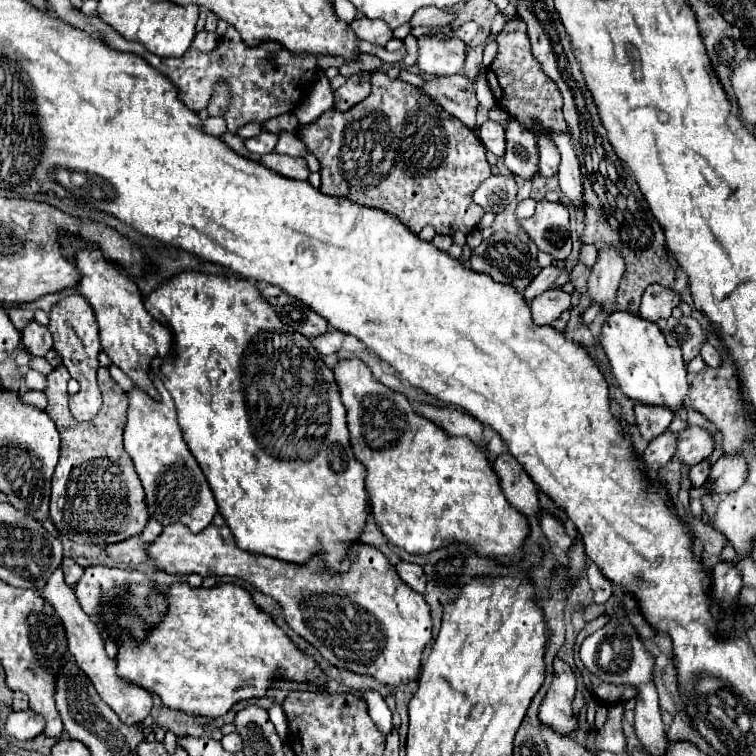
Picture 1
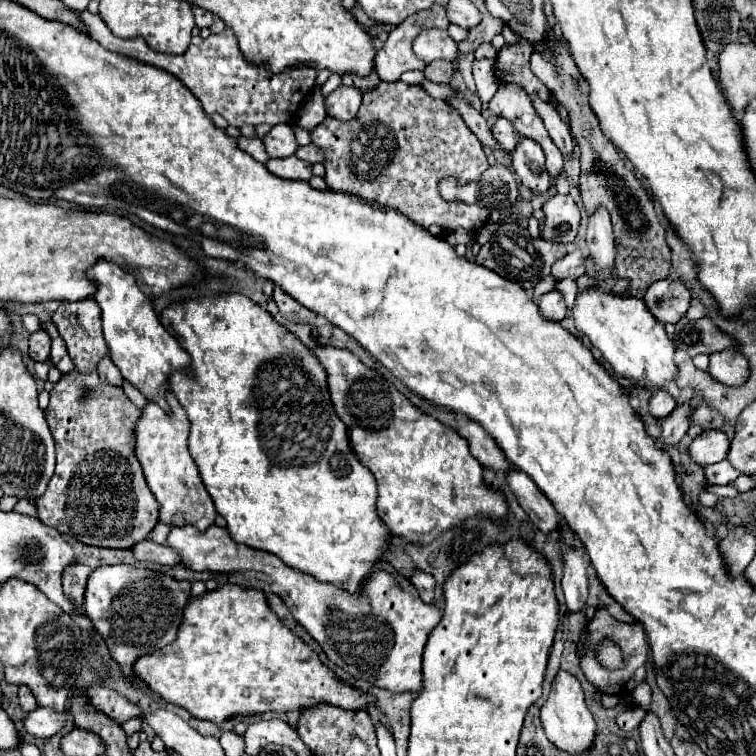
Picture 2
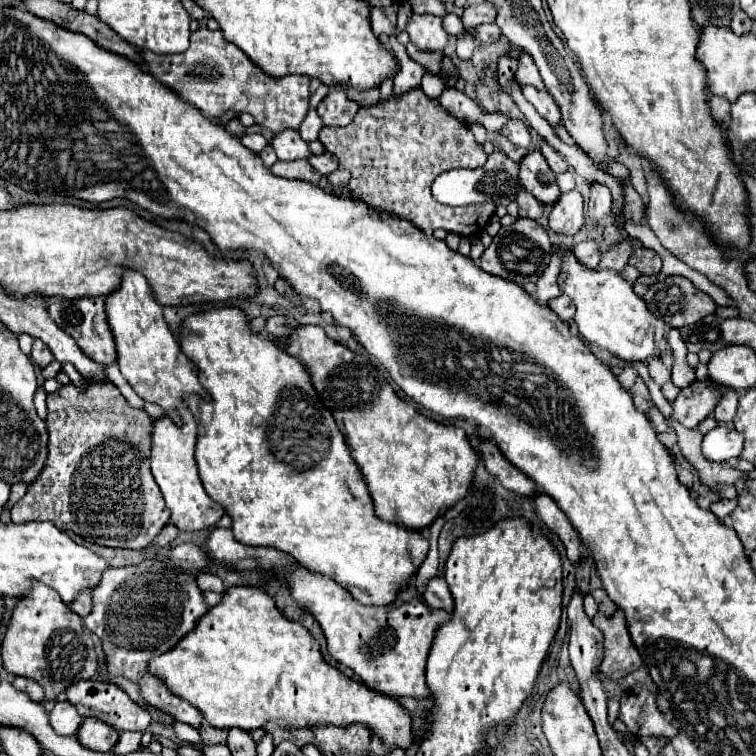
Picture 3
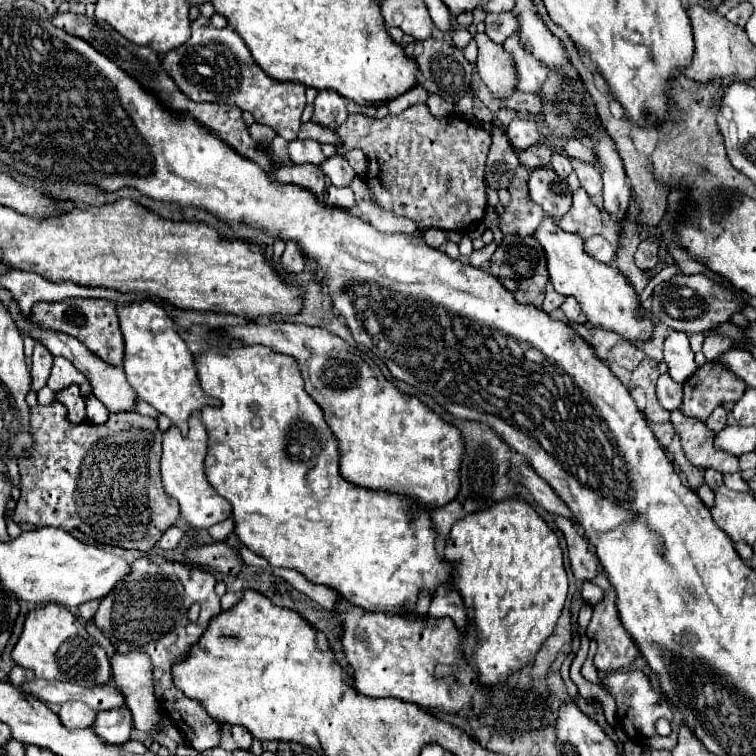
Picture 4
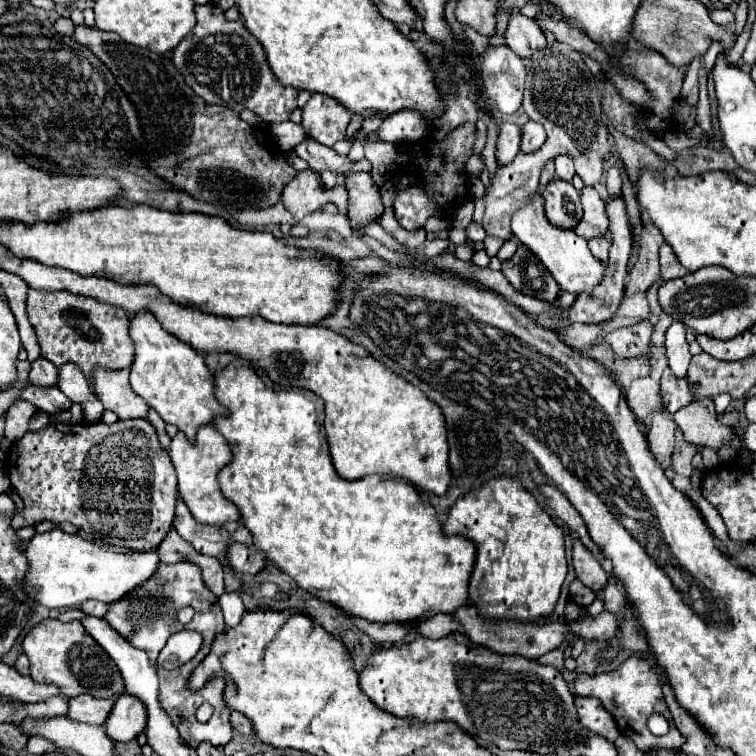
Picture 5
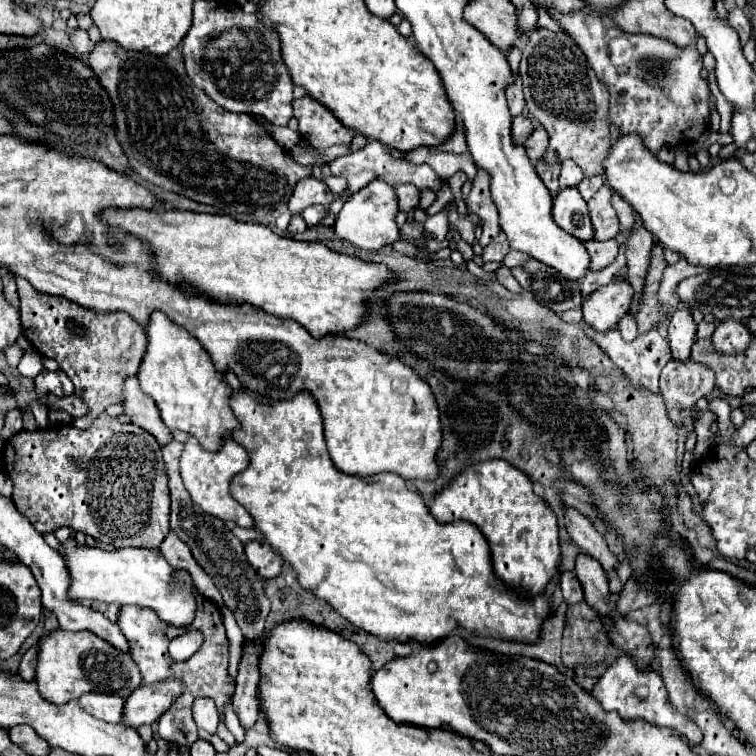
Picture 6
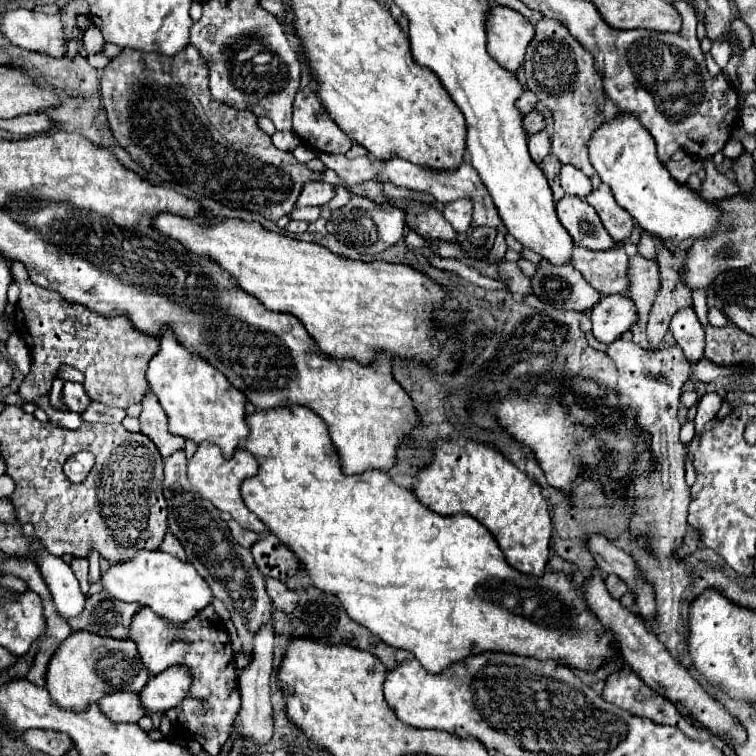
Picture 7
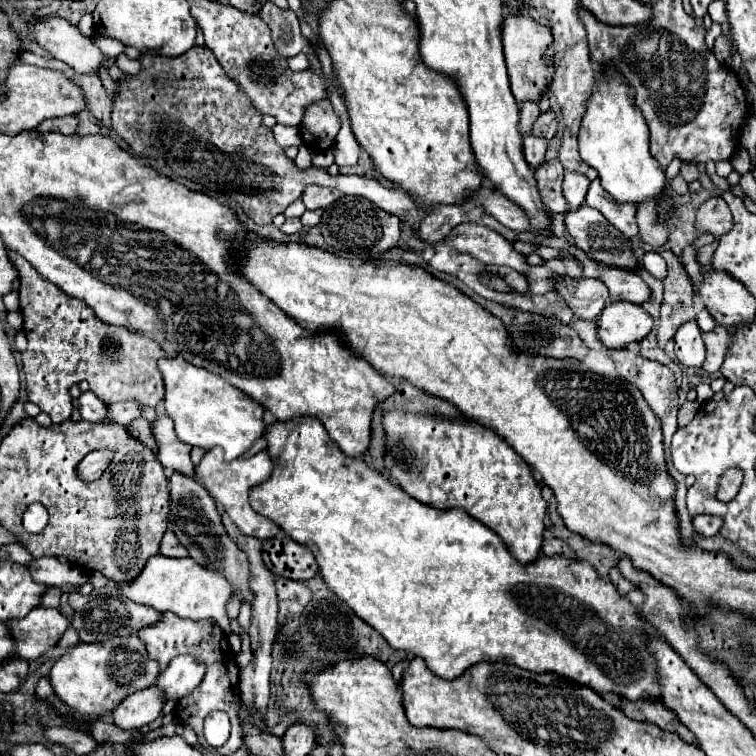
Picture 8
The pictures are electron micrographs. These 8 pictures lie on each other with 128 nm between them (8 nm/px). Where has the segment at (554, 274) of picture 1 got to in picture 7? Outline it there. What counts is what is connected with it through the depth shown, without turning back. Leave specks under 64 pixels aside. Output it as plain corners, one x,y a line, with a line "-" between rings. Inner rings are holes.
624,246
612,252
588,252
588,248
572,248
570,264
596,288
602,296
628,292
628,256

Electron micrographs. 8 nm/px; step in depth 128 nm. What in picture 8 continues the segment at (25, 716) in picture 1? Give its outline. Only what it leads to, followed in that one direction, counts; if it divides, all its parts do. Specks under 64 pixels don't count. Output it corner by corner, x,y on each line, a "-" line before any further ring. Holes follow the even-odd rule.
150,686
146,690
134,692
132,696
128,696
128,700
122,700
116,712
112,712
112,718
116,726
124,730
142,728
146,724
152,724
160,716
164,704
164,690
158,686

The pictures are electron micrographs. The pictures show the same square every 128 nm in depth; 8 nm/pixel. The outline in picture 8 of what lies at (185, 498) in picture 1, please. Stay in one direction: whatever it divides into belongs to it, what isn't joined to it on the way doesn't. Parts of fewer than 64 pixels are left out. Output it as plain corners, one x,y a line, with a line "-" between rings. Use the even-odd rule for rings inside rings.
220,448
210,450
202,462
196,466
196,480
204,484
204,488
214,496
214,500
218,500
226,514
234,520
234,524
248,536
260,538
260,540
270,540
272,536
278,536
282,532
280,526
276,526
272,520
260,516
258,512
252,510
250,506
250,490
262,482
266,482
272,476
272,460
268,456
268,452
258,452
256,456
250,458
236,458
232,462
224,460
224,452

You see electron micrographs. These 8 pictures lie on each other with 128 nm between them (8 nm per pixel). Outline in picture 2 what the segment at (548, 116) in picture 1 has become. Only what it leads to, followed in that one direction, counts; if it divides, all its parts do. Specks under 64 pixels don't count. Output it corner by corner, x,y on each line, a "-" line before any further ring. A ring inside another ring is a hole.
520,40
514,46
504,46
496,56
496,74
500,82
508,82
510,76
512,82
520,84
532,100
540,98
550,102
550,90
528,68
528,56
530,44
524,44
524,40

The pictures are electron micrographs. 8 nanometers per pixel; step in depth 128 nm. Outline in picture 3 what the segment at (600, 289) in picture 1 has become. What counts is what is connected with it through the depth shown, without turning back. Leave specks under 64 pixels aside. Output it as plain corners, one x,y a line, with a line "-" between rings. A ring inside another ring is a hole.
592,182
588,198
588,218
602,222
606,216
610,216
610,206
612,206
610,190
600,182

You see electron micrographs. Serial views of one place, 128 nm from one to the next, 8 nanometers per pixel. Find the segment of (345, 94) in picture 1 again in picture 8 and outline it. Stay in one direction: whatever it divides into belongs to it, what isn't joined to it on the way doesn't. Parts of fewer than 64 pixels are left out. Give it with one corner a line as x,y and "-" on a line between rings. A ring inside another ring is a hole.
320,100
320,104
312,104
300,124
304,146
308,146
312,152
326,152
328,148
332,148
340,126
342,122
334,112
330,100

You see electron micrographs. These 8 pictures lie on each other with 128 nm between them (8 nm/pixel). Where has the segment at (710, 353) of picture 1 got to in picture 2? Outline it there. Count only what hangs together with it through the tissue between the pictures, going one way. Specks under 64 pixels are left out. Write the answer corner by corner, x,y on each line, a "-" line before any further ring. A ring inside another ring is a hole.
728,348
710,356
710,370
714,380
726,386
740,386
750,376
750,364
742,352

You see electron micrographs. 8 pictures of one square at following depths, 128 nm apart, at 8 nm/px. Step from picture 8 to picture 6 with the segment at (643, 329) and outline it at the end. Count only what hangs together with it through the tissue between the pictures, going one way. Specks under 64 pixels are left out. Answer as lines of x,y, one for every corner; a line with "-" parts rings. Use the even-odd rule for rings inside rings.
618,278
610,282
608,286
596,290
584,300
582,312
586,324
592,326
596,332
612,330
630,310
632,298
634,298
632,286
626,280

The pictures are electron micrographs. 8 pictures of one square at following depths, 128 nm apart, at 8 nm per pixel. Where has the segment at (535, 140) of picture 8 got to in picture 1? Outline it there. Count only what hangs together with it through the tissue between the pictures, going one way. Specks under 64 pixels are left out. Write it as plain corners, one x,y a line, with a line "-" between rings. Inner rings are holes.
486,120
480,130
478,130
478,138
482,140
482,144
494,152
498,158
504,156
504,150
506,150
506,130
504,130
504,124
498,124
498,122
492,122
492,120

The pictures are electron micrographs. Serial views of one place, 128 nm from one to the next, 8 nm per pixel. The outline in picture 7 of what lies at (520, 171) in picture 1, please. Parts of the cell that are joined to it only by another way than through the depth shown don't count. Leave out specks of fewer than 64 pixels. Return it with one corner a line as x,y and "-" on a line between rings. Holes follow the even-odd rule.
564,196
556,204
558,218
566,232
572,236
574,244
588,250
610,250
618,242
606,232
596,210
586,204
586,200
576,196

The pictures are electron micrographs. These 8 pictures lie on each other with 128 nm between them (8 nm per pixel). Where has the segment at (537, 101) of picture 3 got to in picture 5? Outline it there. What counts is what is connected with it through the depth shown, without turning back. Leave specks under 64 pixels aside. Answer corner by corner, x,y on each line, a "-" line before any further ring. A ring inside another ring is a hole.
510,8
510,22
506,28
508,46
522,58
530,60
532,52
546,44
546,36
538,22
520,14
520,8

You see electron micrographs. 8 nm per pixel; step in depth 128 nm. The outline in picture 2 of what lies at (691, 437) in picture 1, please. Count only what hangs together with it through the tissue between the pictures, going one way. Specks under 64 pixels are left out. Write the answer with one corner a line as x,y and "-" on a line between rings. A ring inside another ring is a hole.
704,430
690,444
690,456
700,466
716,464
728,456
730,438
722,430

